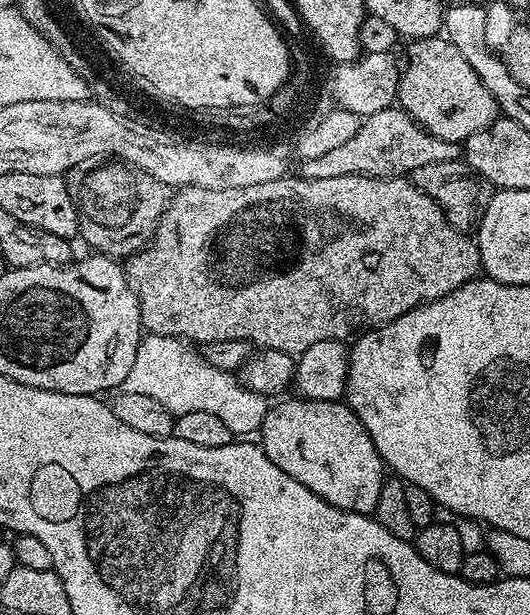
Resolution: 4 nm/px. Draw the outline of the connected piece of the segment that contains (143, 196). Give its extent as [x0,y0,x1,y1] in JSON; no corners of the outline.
[73,163,168,259]

